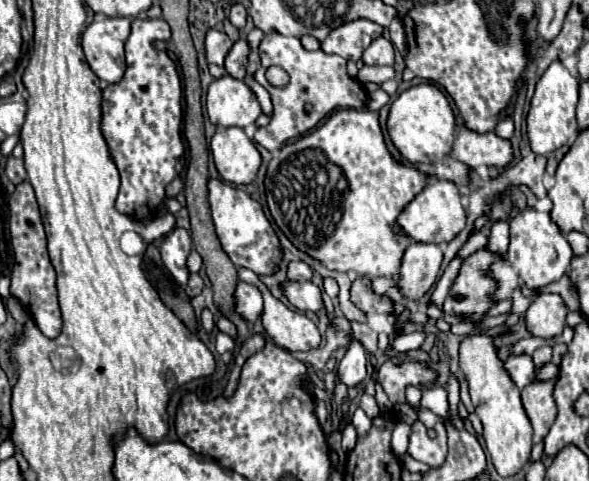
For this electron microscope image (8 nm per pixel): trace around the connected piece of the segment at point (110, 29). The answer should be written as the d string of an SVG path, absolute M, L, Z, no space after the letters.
M100 17L82 33L82 47L92 71L108 85L124 77L124 41L130 35L130 19Z

